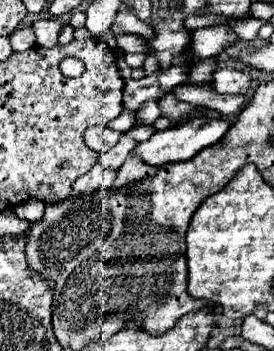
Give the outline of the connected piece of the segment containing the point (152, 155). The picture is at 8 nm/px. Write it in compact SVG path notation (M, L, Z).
M193 117L185 125L177 125L177 127L157 131L151 139L137 143L137 147L131 151L131 155L139 155L139 159L143 159L145 163L149 163L153 167L163 167L163 165L175 163L175 161L187 161L193 155L197 155L203 147L207 147L209 143L217 143L225 135L227 129L229 129L229 123L223 121L223 119Z

